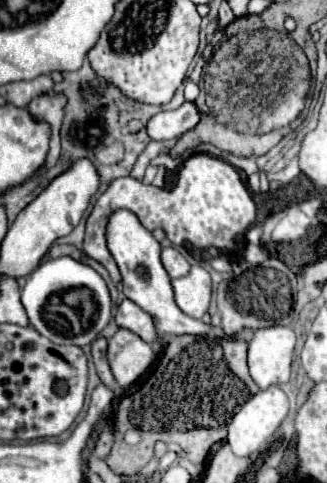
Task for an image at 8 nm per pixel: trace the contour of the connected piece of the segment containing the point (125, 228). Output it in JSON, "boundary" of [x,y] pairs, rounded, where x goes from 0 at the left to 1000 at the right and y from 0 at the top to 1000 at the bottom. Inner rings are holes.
{"boundary":[[[376,431],[352,435],[333,447],[321,489],[327,489],[327,513],[333,513],[339,530],[352,534],[358,551],[370,559],[370,571],[376,571],[376,580],[370,580],[376,609],[468,654],[486,692],[505,692],[505,687],[517,687],[517,692],[633,692],[633,687],[645,687],[645,671],[627,671],[621,663],[596,663],[596,658],[560,650],[547,642],[547,634],[535,629],[523,576],[486,534],[492,509],[407,439],[376,435]]]}

